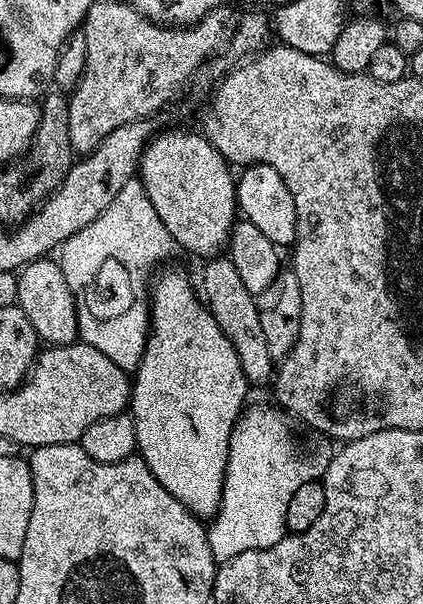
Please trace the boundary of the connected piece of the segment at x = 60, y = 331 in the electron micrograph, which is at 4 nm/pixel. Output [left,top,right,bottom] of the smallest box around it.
[16,256,80,346]

